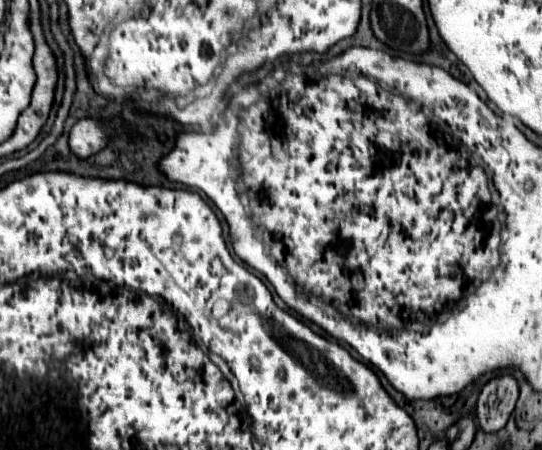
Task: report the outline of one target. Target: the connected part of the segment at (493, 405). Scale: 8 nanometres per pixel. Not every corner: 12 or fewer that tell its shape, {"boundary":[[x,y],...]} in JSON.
{"boundary":[[511,375],[491,379],[477,401],[485,433],[507,423],[519,387]]}

